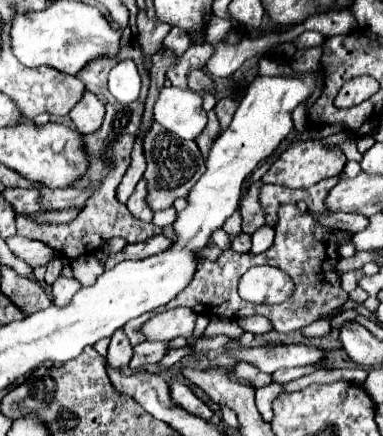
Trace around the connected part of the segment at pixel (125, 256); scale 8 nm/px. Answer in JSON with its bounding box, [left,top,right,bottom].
[104,234,172,268]

